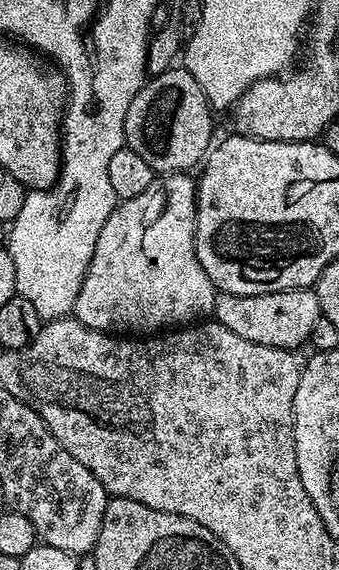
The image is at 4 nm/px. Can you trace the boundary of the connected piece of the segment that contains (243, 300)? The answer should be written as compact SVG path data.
M313 288L289 289L283 293L268 295L232 295L218 293L214 299L213 320L219 321L228 331L248 339L252 343L264 343L268 347L298 351L309 342L312 326L322 316L320 299Z

